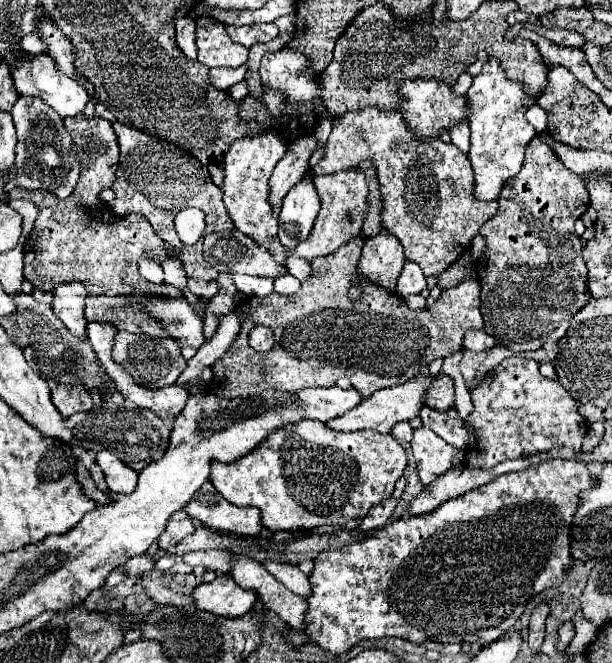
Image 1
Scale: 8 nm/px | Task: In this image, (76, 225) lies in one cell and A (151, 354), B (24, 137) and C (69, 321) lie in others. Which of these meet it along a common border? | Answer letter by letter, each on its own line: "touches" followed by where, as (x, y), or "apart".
A: touches (143, 333)
B: touches (78, 164)
C: touches (86, 297)

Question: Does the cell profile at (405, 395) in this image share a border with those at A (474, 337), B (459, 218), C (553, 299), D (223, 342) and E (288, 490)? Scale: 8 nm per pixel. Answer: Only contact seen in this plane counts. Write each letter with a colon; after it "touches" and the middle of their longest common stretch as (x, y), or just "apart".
A: apart
B: apart
C: apart
D: apart
E: touches (356, 429)

